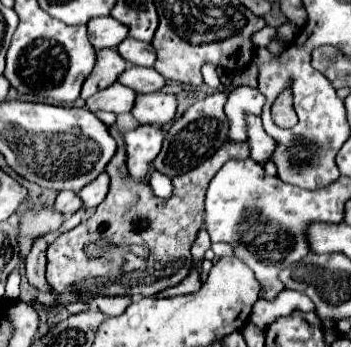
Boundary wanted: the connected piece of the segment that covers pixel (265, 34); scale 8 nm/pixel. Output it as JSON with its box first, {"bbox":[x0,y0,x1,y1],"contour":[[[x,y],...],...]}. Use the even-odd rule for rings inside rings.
{"bbox":[251,26,275,46],"contour":[[[265,26],[265,28],[261,28],[261,30],[257,30],[253,36],[251,36],[251,42],[255,44],[255,46],[267,46],[271,40],[273,40],[273,36],[275,36],[275,30],[271,28],[271,26]]]}

